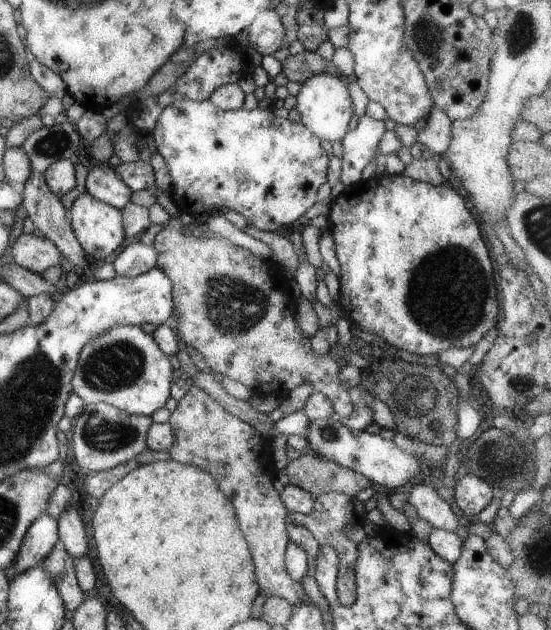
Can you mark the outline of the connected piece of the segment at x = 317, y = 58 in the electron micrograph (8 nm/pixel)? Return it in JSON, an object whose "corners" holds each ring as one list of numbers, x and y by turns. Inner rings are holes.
{"corners":[[307,49,286,57,282,62,282,72,287,80,297,81,299,84,309,80,311,75,317,73,335,73,339,75,331,61,325,60,315,51,308,51]]}

